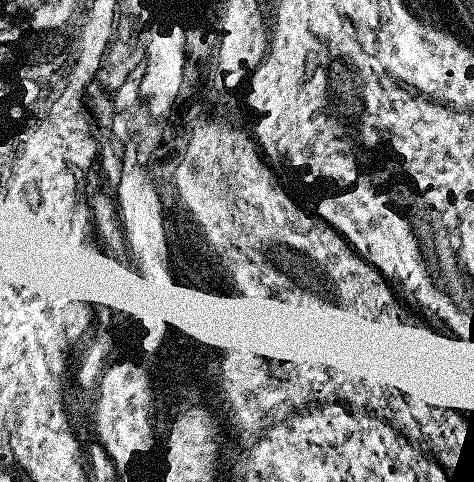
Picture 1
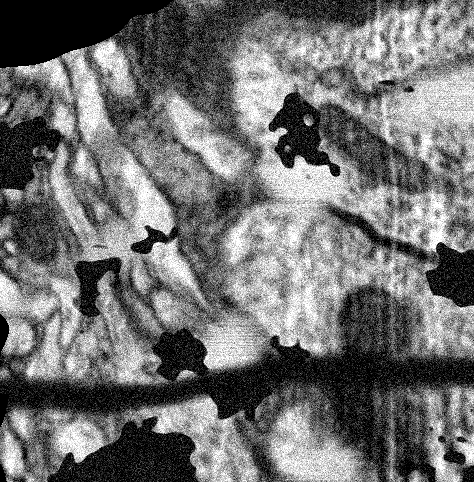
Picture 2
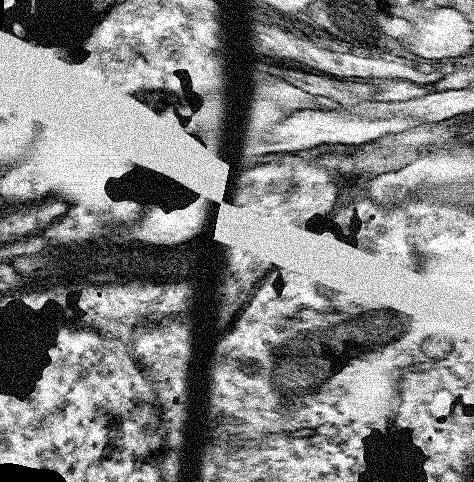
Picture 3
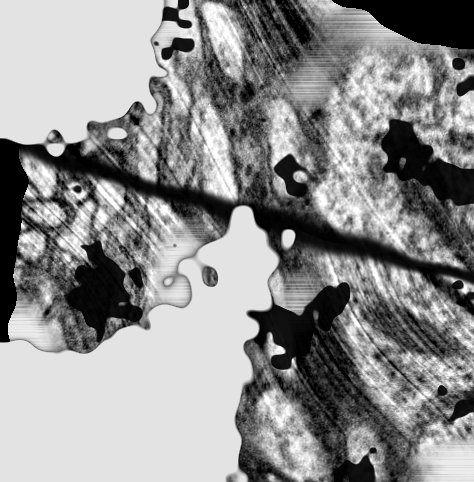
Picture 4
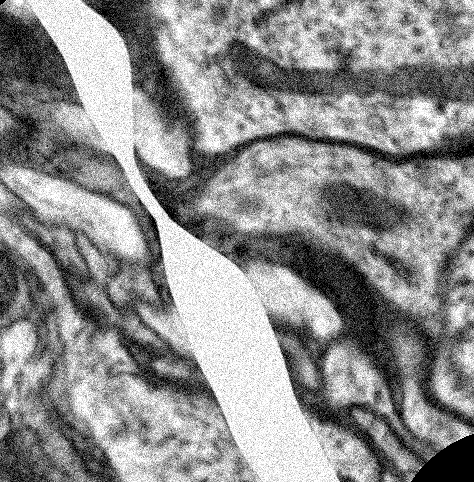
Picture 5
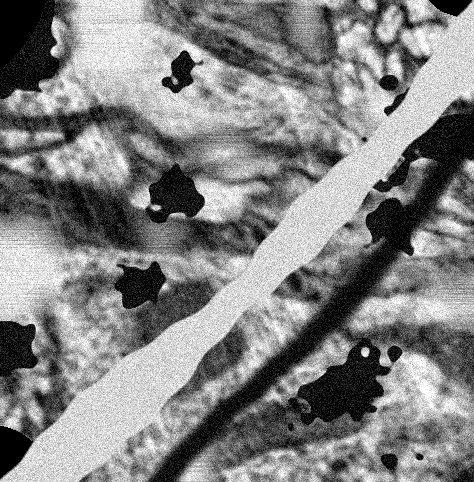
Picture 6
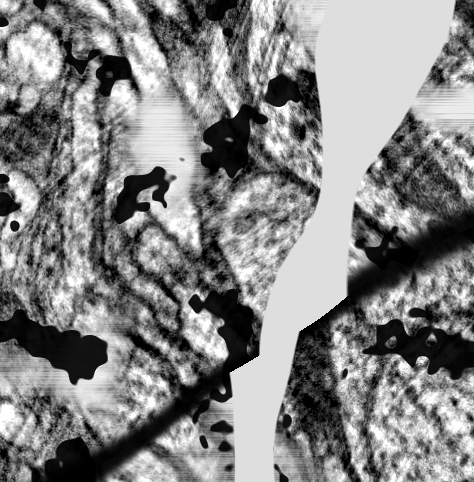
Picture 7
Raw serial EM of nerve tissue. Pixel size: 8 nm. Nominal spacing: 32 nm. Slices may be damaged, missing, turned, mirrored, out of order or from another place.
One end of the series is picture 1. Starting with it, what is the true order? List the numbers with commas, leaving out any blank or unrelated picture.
1, 4, 5, 6, 2, 3, 7

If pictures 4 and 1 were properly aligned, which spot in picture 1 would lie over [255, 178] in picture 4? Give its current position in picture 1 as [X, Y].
[201, 69]

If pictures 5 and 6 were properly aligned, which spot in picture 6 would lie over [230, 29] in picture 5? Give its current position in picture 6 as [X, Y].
[368, 436]

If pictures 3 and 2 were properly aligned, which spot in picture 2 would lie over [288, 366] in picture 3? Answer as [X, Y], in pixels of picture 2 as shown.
[385, 173]

